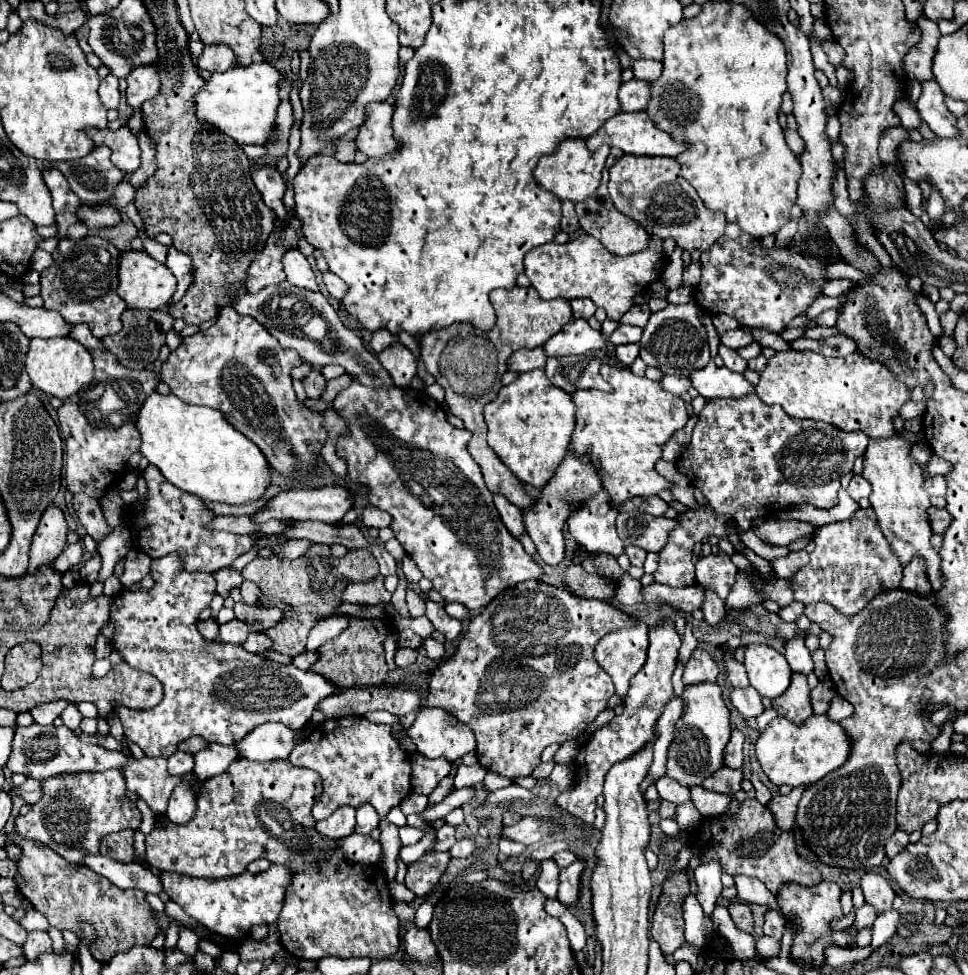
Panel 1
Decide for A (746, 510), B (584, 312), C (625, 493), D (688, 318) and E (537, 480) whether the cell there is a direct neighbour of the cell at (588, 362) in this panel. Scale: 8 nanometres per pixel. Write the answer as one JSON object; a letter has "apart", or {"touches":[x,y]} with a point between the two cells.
{"A":"apart","B":"apart","C":{"touches":[597,388]},"D":"apart","E":{"touches":[554,384]}}

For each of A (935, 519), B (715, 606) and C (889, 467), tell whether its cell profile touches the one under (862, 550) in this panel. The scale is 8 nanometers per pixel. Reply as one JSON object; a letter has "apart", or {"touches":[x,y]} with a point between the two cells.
{"A":"apart","B":"apart","C":{"touches":[886,537]}}

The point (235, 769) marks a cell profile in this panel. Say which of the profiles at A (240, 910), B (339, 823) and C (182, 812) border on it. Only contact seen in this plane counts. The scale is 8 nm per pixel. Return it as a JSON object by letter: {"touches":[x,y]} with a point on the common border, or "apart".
{"A":{"touches":[201,877]},"B":{"touches":[316,828]},"C":{"touches":[187,820]}}

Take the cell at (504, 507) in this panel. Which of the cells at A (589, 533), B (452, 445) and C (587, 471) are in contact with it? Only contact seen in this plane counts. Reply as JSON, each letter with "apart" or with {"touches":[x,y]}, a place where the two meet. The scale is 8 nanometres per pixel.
{"A":"apart","B":{"touches":[501,518]},"C":{"touches":[522,521]}}

